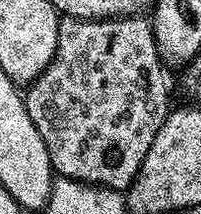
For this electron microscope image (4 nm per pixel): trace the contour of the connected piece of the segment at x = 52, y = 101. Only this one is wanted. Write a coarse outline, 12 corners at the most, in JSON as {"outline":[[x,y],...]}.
{"outline":[[142,16],[63,17],[25,89],[60,178],[126,191],[167,118]]}

